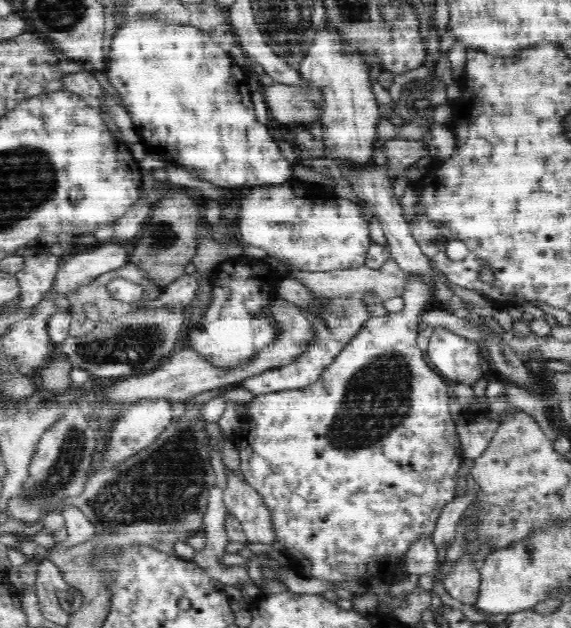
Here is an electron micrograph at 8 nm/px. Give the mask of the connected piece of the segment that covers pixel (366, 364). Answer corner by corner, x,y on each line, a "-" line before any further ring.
406,272
405,277
405,291
402,297
404,307
400,312
394,314
394,317
367,319
363,323
363,329
340,351
316,383
296,390
257,395
249,403
245,415
240,418
239,434
242,436
242,443
238,445
238,457
240,457
243,479
262,494
266,506
270,508
276,531
275,541
282,545
282,550
288,555
289,564
286,566
296,575
306,575
306,577
334,583
354,581
358,585
372,586
383,582
390,585
393,583
394,576
404,573
406,551
422,535
432,536
442,509
455,497
458,471
464,457
461,455
461,443
455,422
448,410
448,385
440,374
435,373
428,366
424,360
424,353
418,349
417,344
418,316
423,310
428,309
426,307
430,305
428,299
434,299
435,291
431,281
420,274

